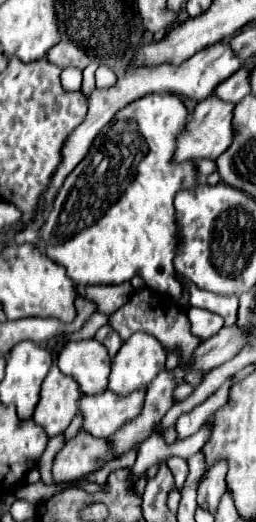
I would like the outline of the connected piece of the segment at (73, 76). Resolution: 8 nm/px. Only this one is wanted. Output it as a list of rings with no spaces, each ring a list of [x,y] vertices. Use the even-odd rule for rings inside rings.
[[[73,67],[63,69],[63,73],[61,73],[61,83],[63,83],[65,89],[69,89],[69,91],[81,91],[83,75],[81,75],[79,69],[73,69]]]

